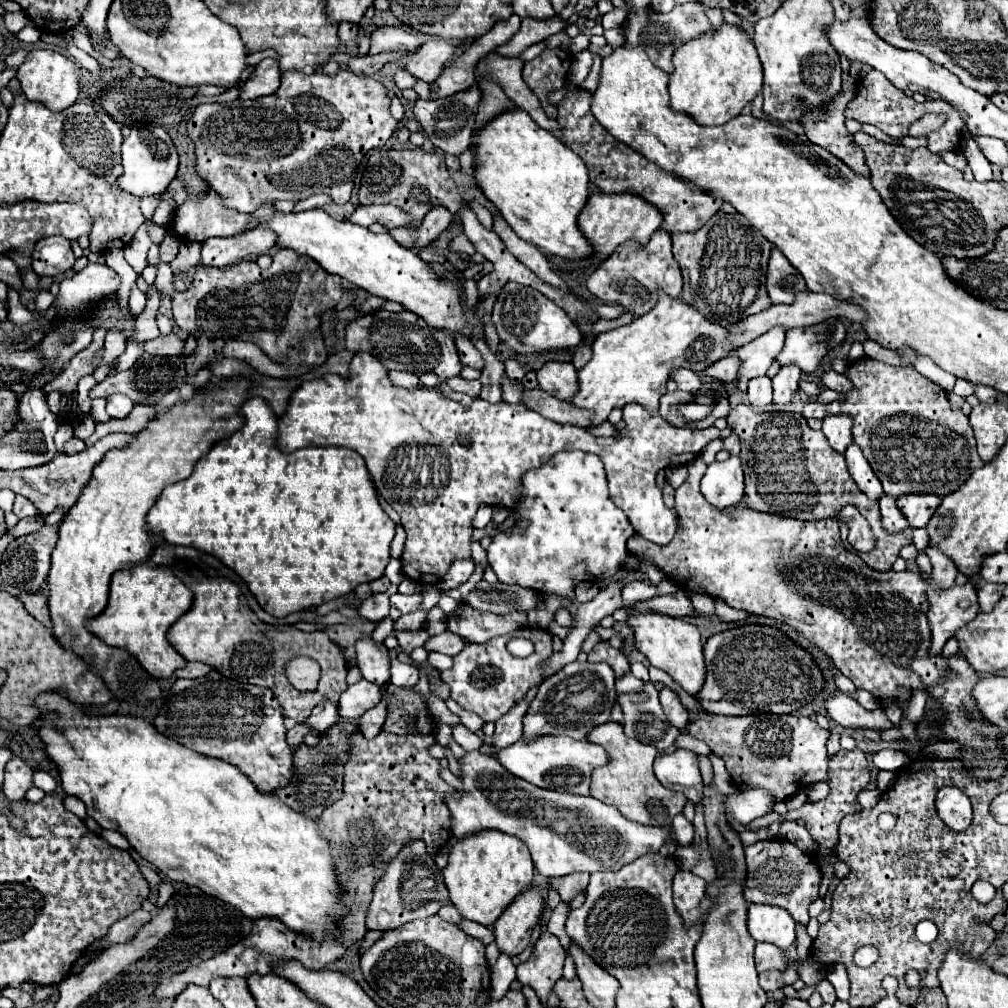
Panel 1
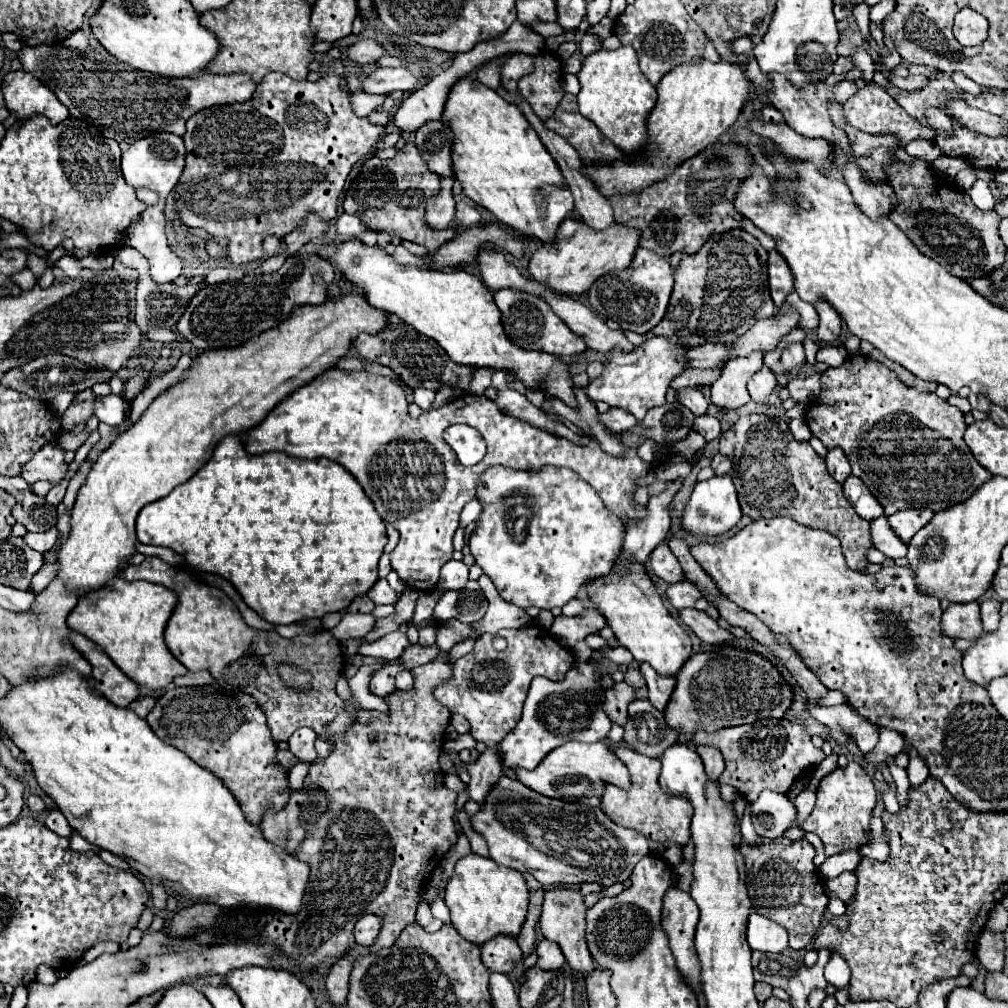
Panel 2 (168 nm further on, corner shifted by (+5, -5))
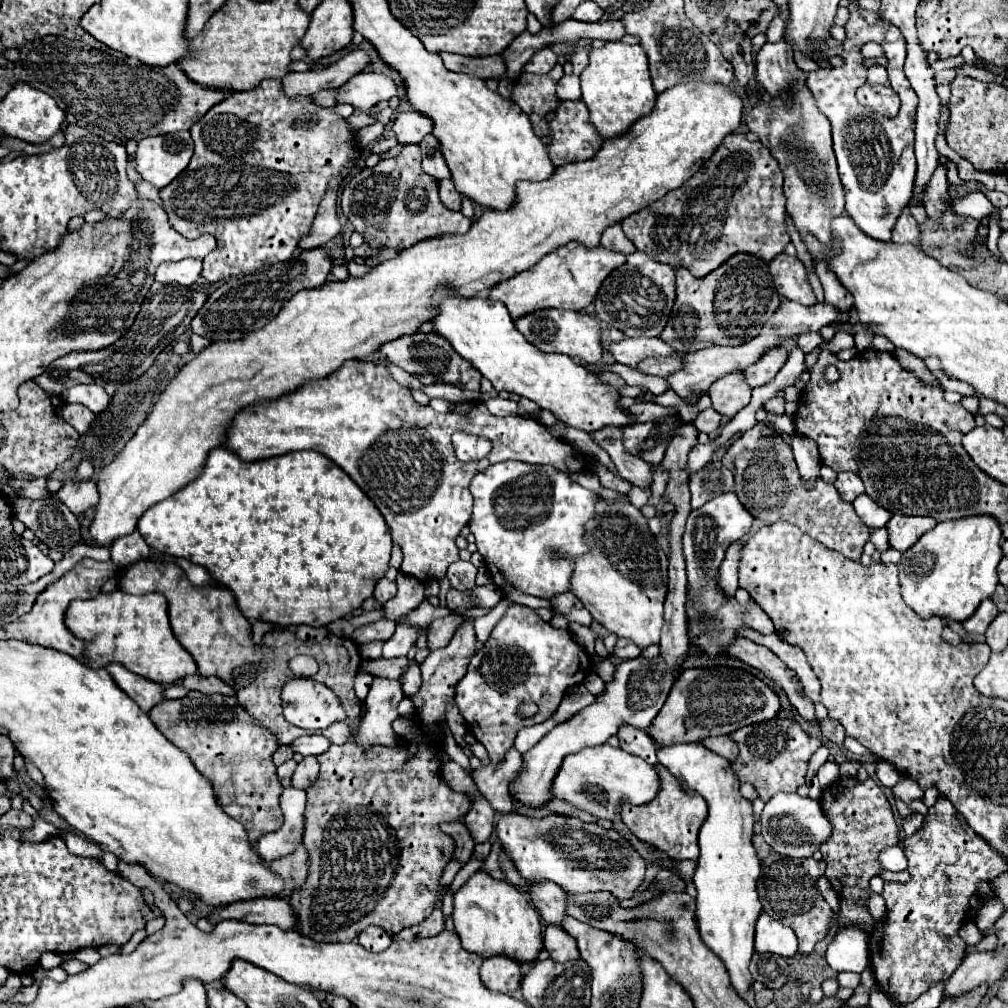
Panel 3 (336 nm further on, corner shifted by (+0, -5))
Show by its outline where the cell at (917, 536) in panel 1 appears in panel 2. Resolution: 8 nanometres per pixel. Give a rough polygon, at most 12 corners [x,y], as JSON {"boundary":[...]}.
{"boundary":[[887,515],[871,521],[875,549],[891,559],[907,555],[903,543],[887,523]]}

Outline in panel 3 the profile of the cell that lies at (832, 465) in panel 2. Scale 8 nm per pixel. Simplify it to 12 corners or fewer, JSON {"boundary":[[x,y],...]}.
{"boundary":[[838,473],[834,487],[842,501],[852,503],[864,493],[862,479],[854,473]]}

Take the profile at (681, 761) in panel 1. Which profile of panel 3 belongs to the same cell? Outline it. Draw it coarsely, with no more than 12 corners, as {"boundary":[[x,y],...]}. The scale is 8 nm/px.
{"boundary":[[702,743],[658,763],[708,803],[694,871],[702,941],[750,989],[762,911],[754,809]]}

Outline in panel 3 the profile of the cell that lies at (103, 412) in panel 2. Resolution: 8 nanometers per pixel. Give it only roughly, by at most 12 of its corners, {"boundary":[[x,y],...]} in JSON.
{"boundary":[[74,385],[62,393],[92,413],[104,411],[110,395],[100,385]]}

